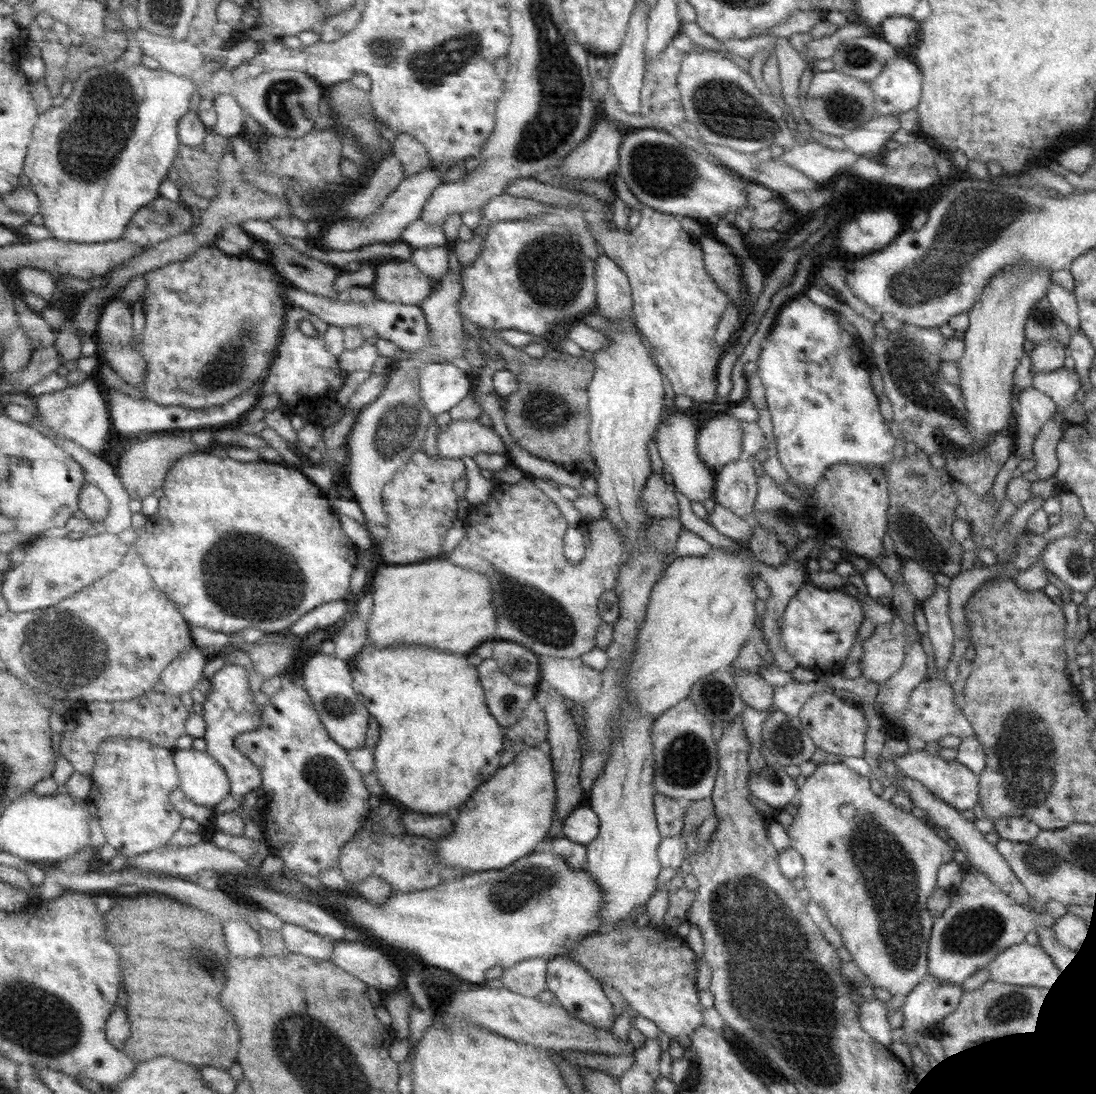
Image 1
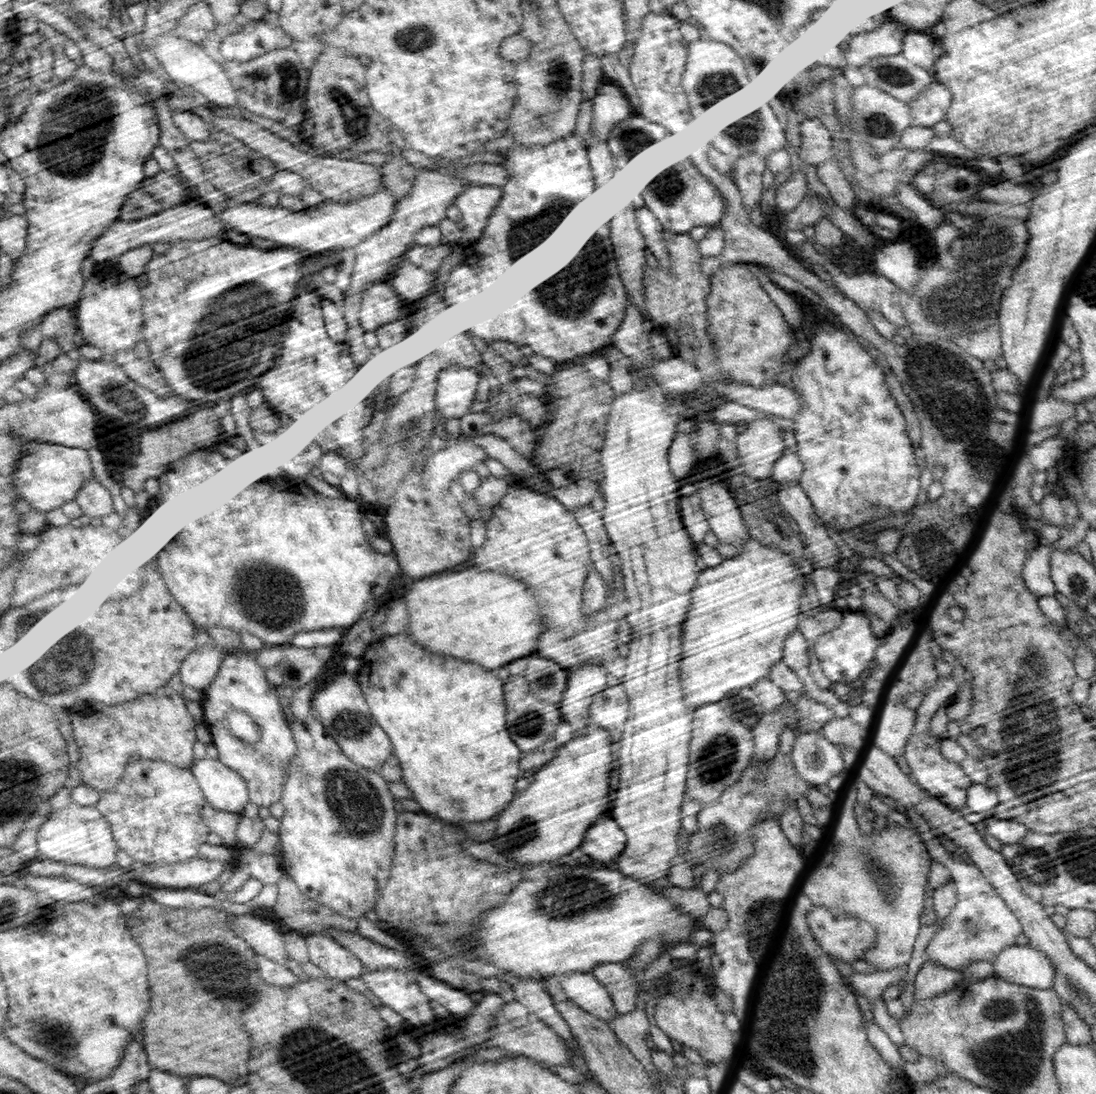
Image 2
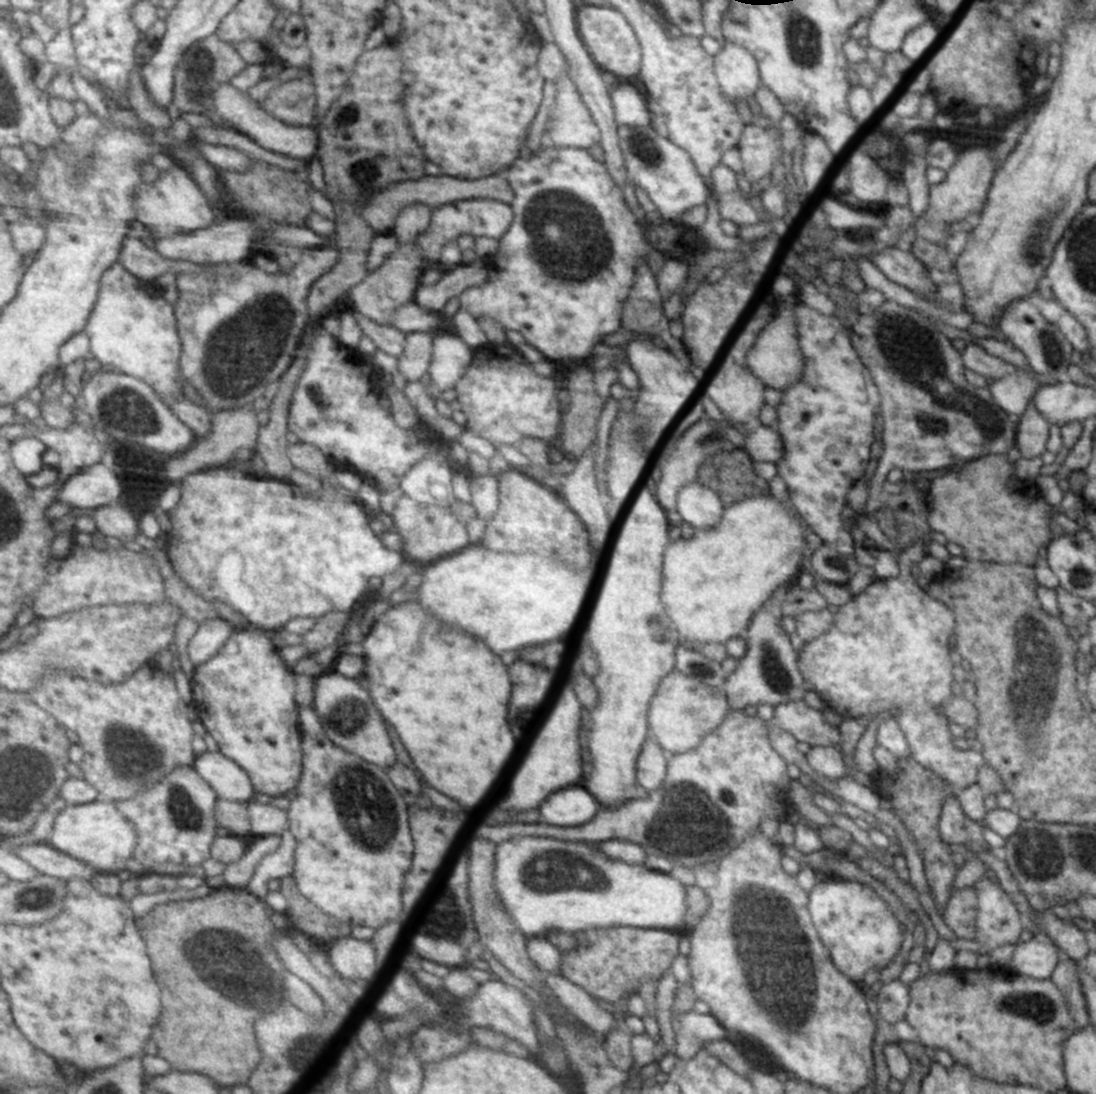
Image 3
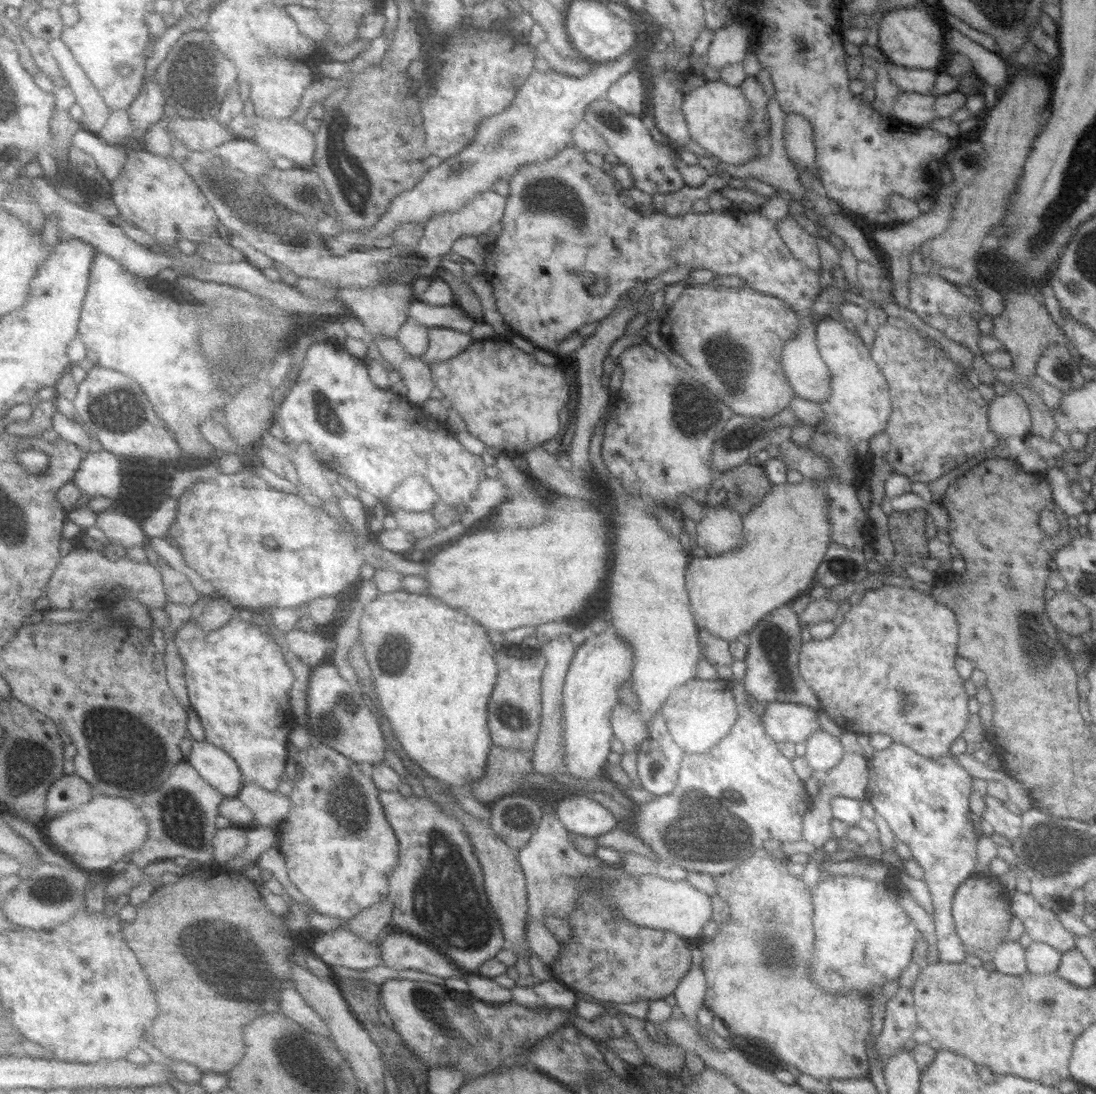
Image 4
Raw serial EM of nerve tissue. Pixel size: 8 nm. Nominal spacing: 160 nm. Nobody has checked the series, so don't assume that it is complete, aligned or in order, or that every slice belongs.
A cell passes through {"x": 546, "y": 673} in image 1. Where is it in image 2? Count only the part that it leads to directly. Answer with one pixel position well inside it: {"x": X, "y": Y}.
{"x": 609, "y": 711}

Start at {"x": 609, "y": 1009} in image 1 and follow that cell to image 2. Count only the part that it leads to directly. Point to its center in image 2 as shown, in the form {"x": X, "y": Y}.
{"x": 582, "y": 987}

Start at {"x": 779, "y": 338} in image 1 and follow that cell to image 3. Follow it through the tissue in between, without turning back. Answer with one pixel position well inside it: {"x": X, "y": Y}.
{"x": 826, "y": 422}

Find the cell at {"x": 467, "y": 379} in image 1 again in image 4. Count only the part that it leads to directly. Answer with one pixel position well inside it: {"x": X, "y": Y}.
{"x": 444, "y": 343}

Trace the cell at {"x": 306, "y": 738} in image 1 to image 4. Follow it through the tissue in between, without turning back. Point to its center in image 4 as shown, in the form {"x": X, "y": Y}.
{"x": 341, "y": 851}

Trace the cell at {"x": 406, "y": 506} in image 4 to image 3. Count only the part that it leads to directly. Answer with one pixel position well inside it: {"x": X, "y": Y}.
{"x": 429, "y": 483}

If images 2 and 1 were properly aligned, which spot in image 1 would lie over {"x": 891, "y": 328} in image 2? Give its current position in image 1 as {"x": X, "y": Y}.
{"x": 866, "y": 305}

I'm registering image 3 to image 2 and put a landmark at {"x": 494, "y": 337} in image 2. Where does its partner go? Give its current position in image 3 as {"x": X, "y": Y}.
{"x": 490, "y": 329}

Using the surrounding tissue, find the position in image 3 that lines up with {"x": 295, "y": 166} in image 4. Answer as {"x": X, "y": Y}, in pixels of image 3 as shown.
{"x": 299, "y": 168}

